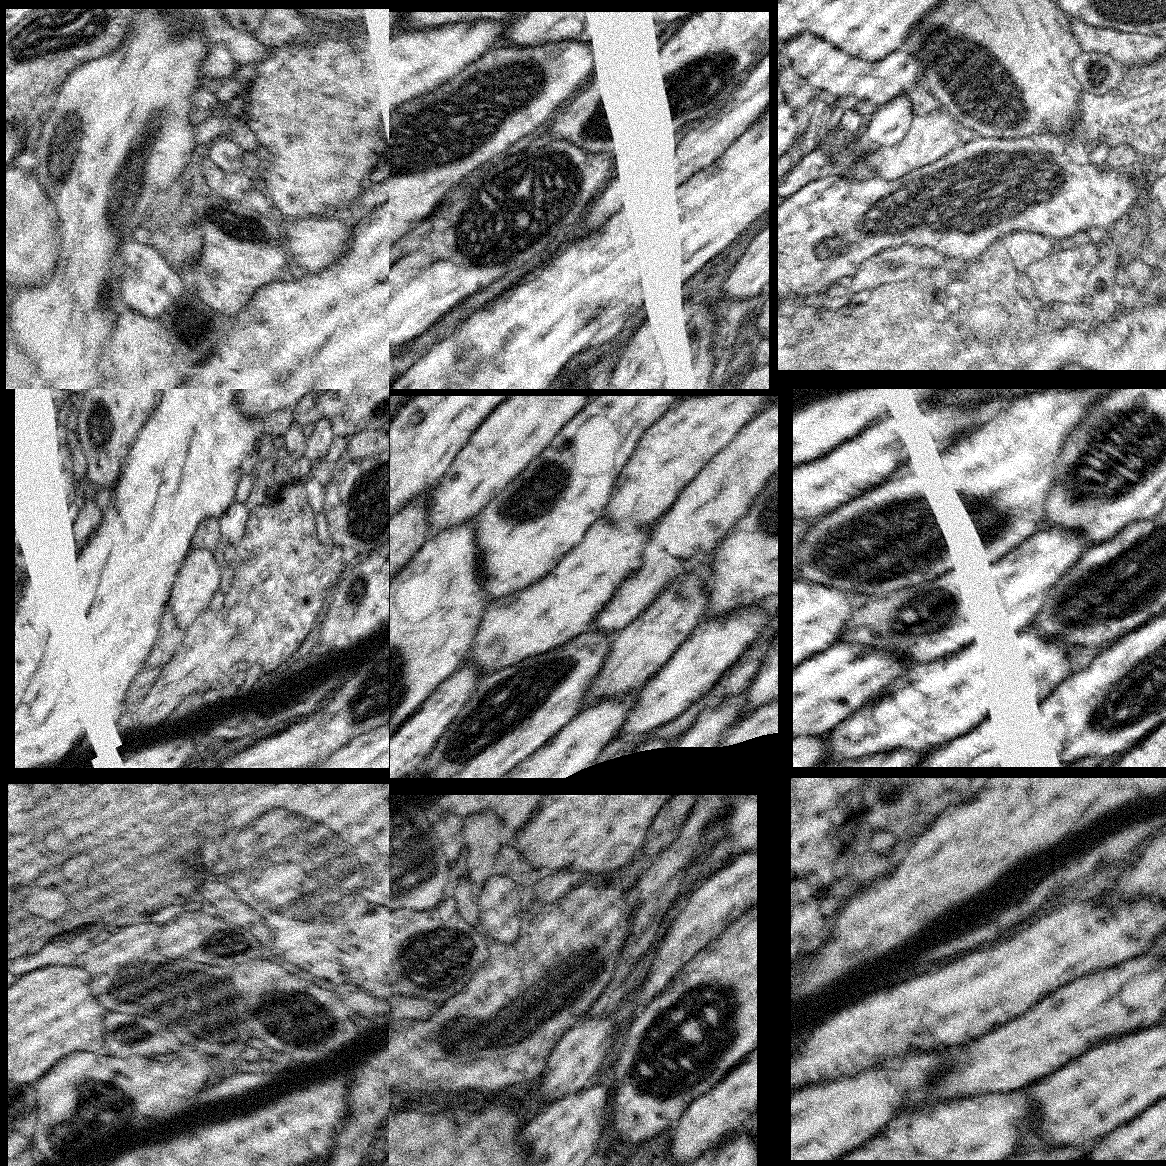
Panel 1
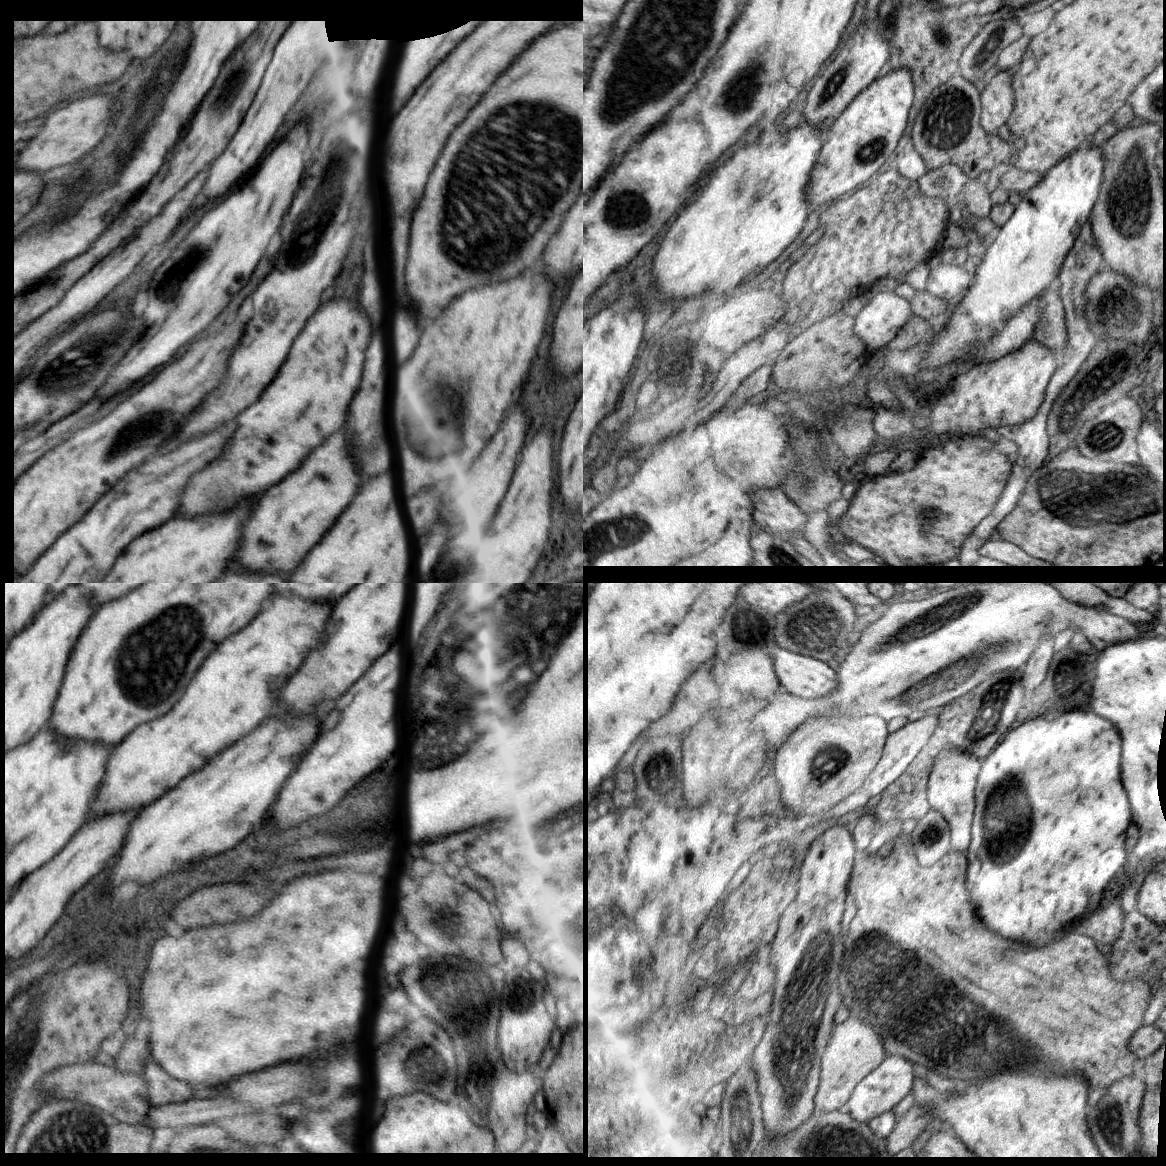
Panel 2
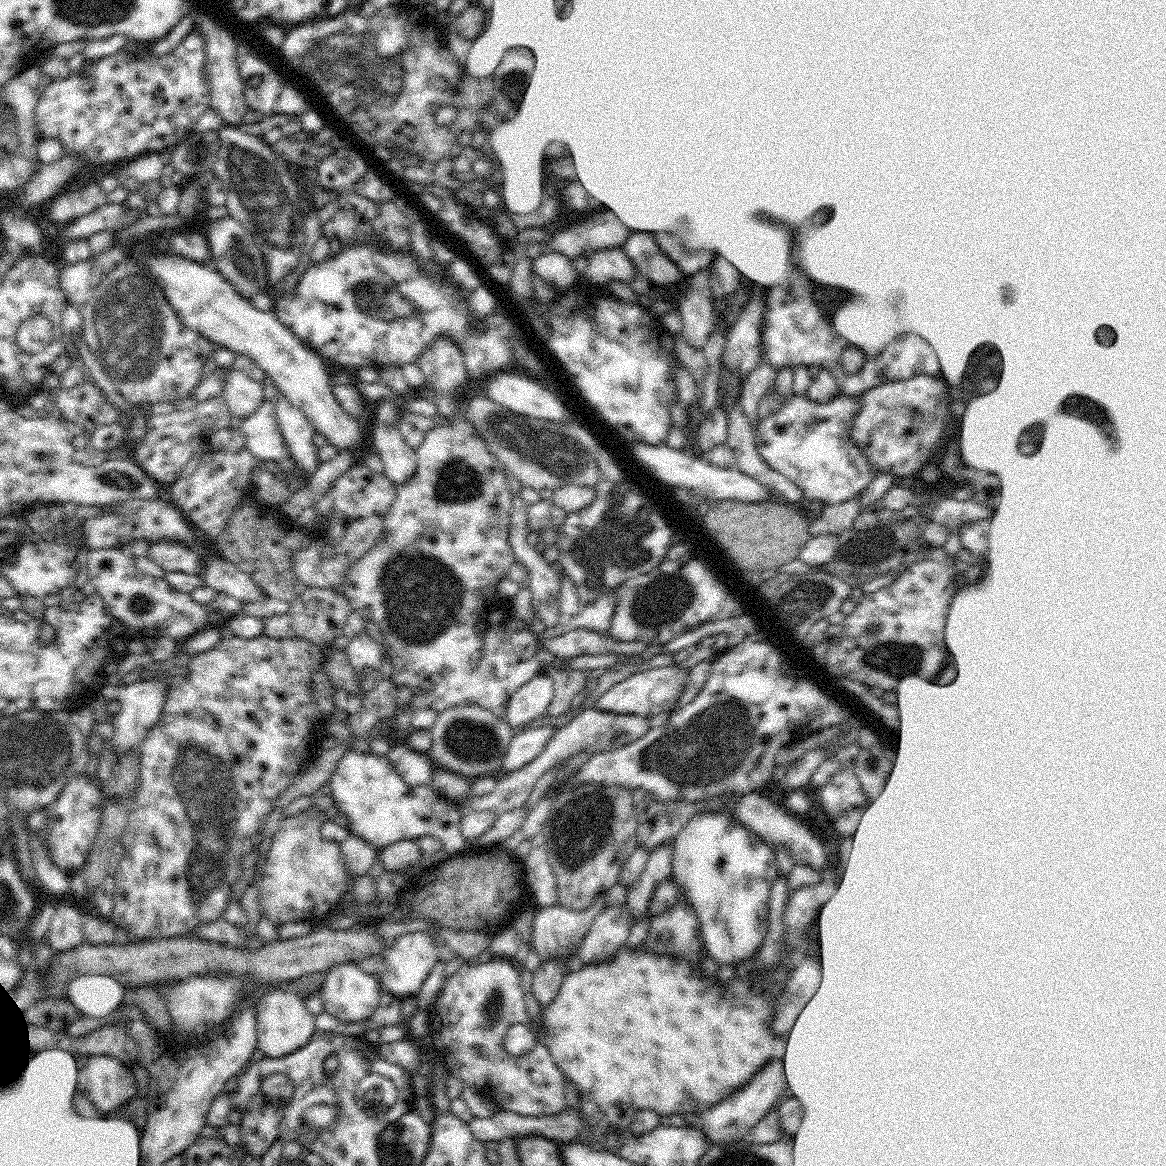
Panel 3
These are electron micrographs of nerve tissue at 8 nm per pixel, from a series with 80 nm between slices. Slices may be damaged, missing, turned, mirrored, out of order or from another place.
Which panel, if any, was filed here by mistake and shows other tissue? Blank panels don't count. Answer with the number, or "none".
3

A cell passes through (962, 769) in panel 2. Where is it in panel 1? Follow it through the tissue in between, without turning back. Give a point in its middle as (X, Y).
(1127, 48)

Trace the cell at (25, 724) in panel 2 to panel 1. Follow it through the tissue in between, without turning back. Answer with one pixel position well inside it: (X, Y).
(562, 606)

